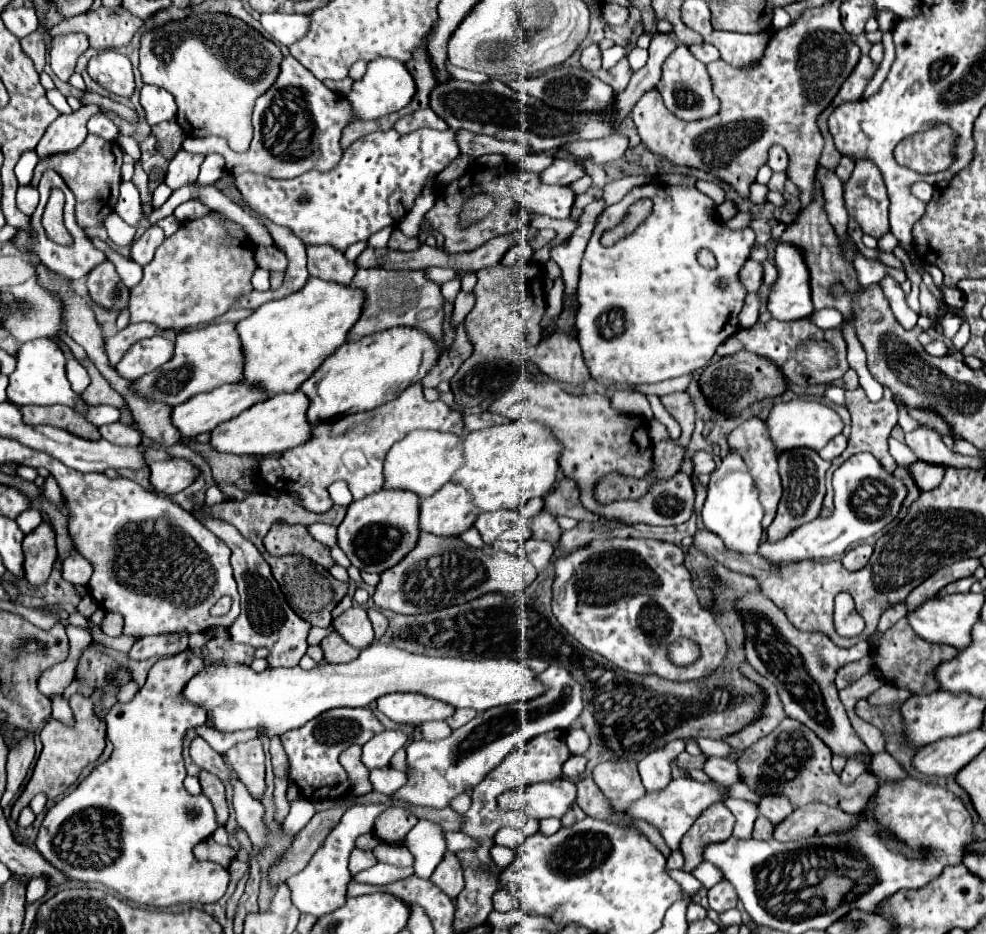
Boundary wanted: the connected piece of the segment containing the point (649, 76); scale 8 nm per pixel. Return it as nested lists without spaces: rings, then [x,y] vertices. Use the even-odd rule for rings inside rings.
[[[659,33],[651,45],[649,45],[649,61],[647,65],[631,75],[629,87],[615,95],[611,111],[563,111],[555,109],[535,97],[529,97],[525,93],[513,91],[509,85],[501,81],[487,81],[481,85],[467,83],[467,81],[447,81],[433,89],[431,93],[431,109],[449,123],[451,129],[467,129],[479,135],[491,135],[503,141],[527,141],[533,147],[533,153],[545,153],[555,151],[565,143],[571,141],[591,141],[591,139],[603,139],[607,135],[613,135],[617,131],[617,125],[631,113],[637,99],[653,89],[657,85],[657,79],[661,75],[661,63],[671,55],[675,49],[675,41],[669,39],[665,33]]]

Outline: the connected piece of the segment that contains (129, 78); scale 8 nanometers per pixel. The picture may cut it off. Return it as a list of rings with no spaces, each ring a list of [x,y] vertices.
[[[113,49],[91,57],[87,63],[87,73],[105,91],[115,93],[123,99],[129,99],[135,91],[135,77],[129,57]]]

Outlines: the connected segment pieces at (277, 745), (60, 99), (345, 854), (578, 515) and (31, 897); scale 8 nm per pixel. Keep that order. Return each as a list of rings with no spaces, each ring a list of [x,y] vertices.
[[[274,736],[270,739],[271,763],[273,763],[273,775],[275,775],[274,802],[277,811],[274,819],[282,823],[290,811],[290,803],[286,798],[287,771],[289,771],[289,761],[281,744],[280,737]]]
[[[53,89],[53,91],[49,91],[46,93],[47,98],[53,106],[61,113],[61,114],[70,114],[73,112],[72,108],[66,102],[66,97],[62,95],[57,89]]]
[[[355,805],[349,811],[345,811],[339,825],[325,837],[323,845],[311,857],[309,865],[301,873],[287,879],[287,885],[291,887],[291,893],[293,893],[293,903],[301,913],[321,917],[345,905],[345,891],[347,891],[347,883],[351,881],[351,875],[347,869],[349,853],[355,849],[355,839],[363,833],[369,833],[373,829],[375,817],[385,809],[387,805]]]
[[[571,479],[559,481],[559,485],[551,491],[551,495],[545,497],[545,511],[553,515],[567,515],[573,519],[587,519],[587,521],[599,521],[597,515],[585,511],[579,503],[579,491],[577,485],[571,483]]]
[[[33,879],[33,881],[29,881],[29,885],[27,885],[27,905],[39,901],[45,893],[47,893],[45,879]]]

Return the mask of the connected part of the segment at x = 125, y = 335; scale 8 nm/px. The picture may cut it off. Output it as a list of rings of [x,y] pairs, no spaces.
[[[135,323],[135,325],[127,325],[123,331],[115,333],[113,337],[109,337],[105,341],[105,349],[109,355],[109,361],[113,363],[113,367],[121,361],[121,357],[129,351],[131,345],[135,345],[141,339],[147,337],[155,337],[155,335],[167,335],[169,331],[159,329],[155,323]]]

